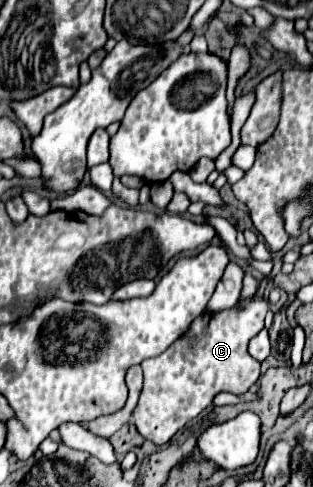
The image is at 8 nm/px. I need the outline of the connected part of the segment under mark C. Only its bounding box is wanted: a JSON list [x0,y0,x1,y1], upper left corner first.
[132,272,269,444]

